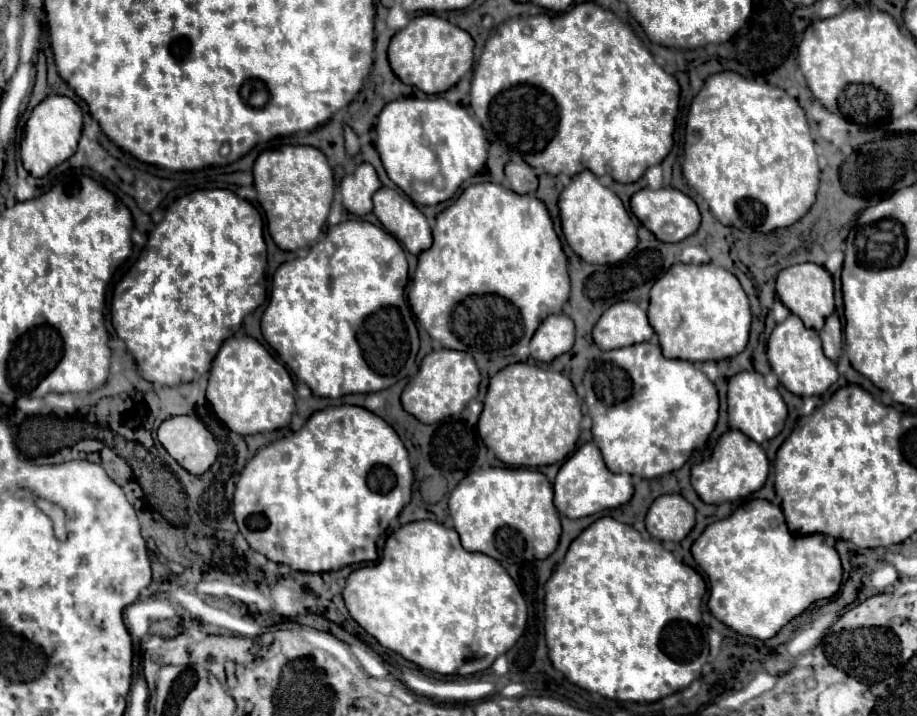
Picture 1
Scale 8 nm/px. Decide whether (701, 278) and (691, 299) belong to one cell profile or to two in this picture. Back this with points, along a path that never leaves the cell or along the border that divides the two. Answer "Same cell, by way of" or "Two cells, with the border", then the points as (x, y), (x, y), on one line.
Same cell, by way of (694, 289)

